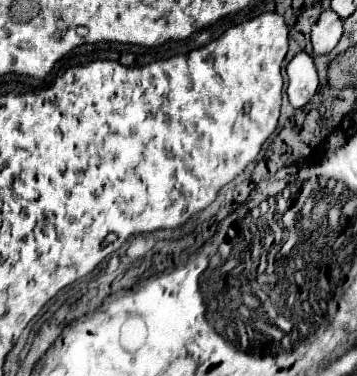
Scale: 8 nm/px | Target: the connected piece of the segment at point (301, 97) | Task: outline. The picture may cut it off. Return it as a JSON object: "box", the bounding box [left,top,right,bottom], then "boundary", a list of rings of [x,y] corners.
{"box":[287,51,319,109],"boundary":[[[299,51],[287,65],[287,75],[289,75],[289,103],[295,109],[301,109],[311,101],[319,87],[319,75],[313,63],[313,57],[307,51]]]}

